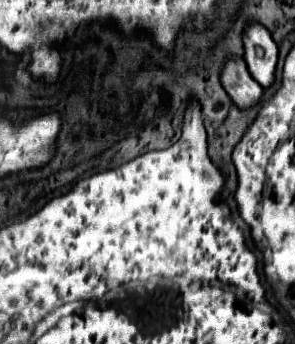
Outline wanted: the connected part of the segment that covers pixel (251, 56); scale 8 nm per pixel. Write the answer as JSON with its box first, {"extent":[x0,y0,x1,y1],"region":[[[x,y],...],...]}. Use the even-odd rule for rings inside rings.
{"extent":[244,24,278,88],"region":[[[252,24],[244,32],[244,48],[246,48],[246,66],[252,78],[262,86],[270,88],[276,78],[276,64],[278,64],[278,44],[272,40],[270,32],[260,26]]]}

